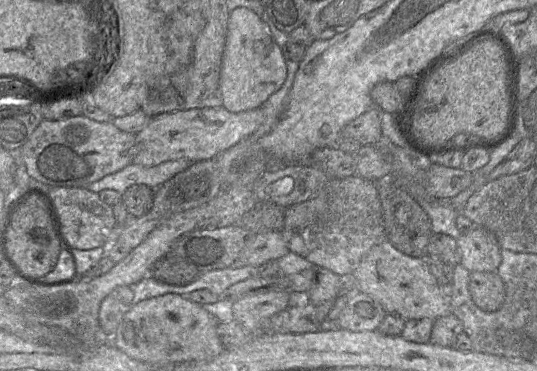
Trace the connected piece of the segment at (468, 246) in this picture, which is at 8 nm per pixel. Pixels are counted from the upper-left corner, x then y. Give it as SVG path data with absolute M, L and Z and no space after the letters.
M482 226L461 233L457 239L460 265L468 271L496 272L501 263L501 247L495 236Z

